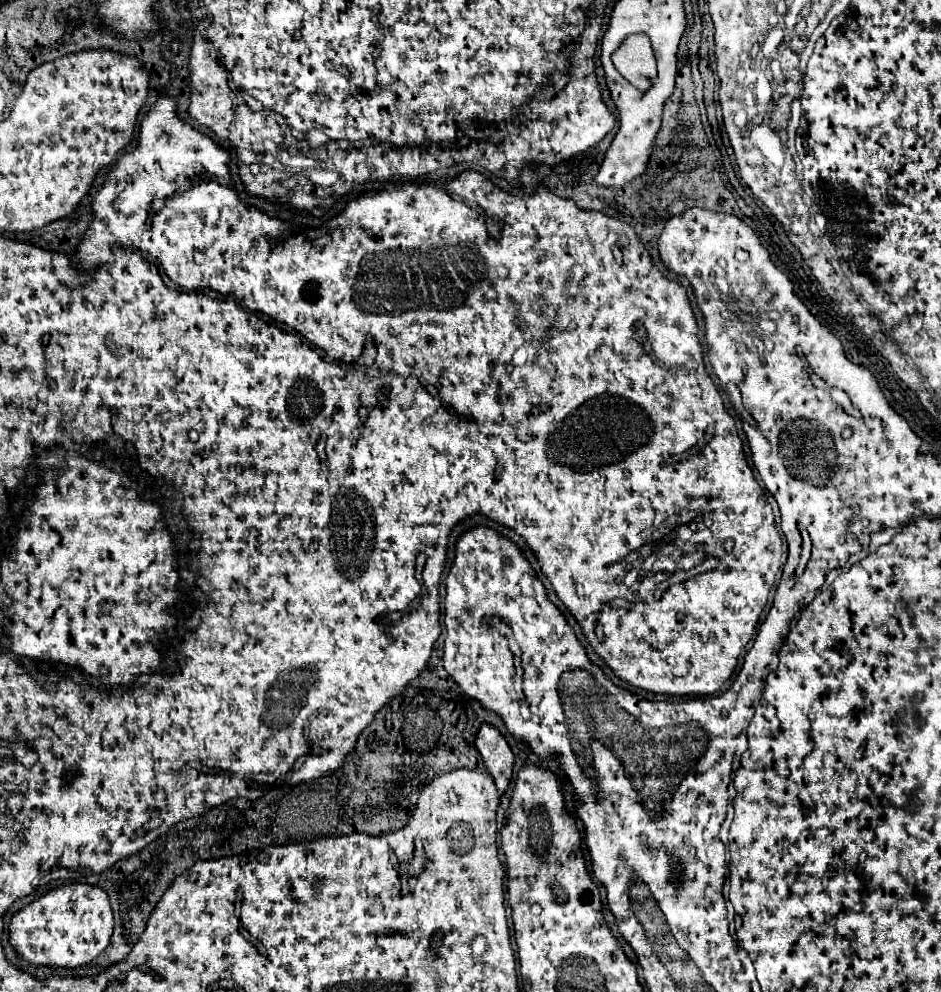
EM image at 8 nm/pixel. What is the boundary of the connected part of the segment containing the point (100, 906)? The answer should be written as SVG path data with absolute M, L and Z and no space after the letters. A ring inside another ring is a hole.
M74 882L50 890L46 896L14 914L10 924L10 944L30 964L76 968L94 960L108 946L113 930L114 918L108 894L98 886Z

